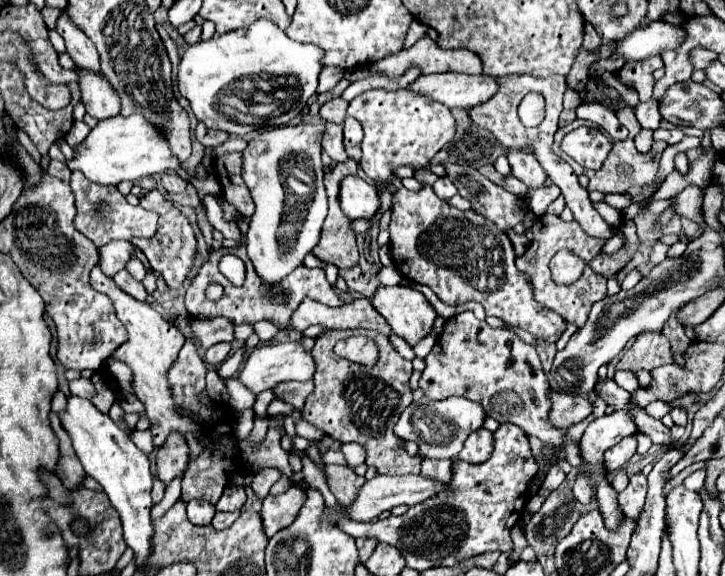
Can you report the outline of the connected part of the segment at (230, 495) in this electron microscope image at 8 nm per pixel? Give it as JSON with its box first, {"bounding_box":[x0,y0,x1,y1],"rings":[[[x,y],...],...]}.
{"bounding_box":[216,485,246,511],"rings":[[[230,485],[224,489],[220,501],[216,503],[216,509],[218,511],[240,511],[246,503],[246,493],[242,487],[236,487],[236,485]]]}

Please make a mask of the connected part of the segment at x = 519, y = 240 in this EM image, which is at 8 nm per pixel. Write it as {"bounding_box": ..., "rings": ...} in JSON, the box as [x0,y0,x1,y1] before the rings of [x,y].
{"bounding_box":[508,229,530,256],"rings":[[[513,229],[508,230],[508,237],[513,244],[516,256],[522,255],[529,246],[527,243],[530,244],[530,241],[526,237],[517,235]]]}

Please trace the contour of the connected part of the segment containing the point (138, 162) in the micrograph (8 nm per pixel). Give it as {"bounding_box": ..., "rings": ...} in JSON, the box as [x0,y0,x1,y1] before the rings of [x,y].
{"bounding_box":[66,113,184,185],"rings":[[[134,113],[130,117],[116,115],[100,121],[80,145],[72,147],[72,151],[74,157],[66,161],[68,169],[82,171],[82,175],[100,185],[118,185],[124,179],[138,181],[166,169],[176,169],[180,175],[184,173],[176,157],[170,153],[166,139],[142,117],[142,113]]]}

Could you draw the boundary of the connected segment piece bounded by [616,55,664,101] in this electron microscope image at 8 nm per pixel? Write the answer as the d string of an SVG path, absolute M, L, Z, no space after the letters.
M655 55L644 59L644 61L634 61L634 65L626 65L616 73L616 79L624 85L632 85L632 89L638 91L640 101L648 101L652 97L654 89L654 71L664 66L660 55Z

